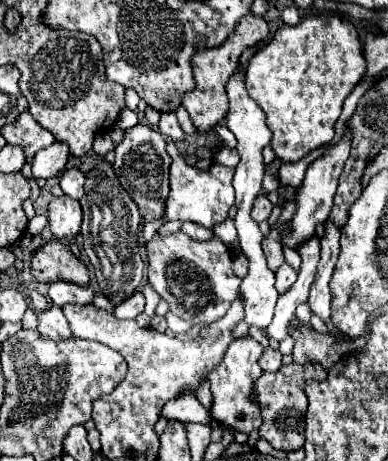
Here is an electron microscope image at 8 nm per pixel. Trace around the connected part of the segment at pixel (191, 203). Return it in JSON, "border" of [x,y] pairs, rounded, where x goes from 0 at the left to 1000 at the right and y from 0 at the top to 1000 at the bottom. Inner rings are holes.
{"border":[[[433,308],[433,334],[443,338],[438,364],[438,421],[428,430],[428,473],[433,477],[469,477],[469,482],[505,482],[531,495],[552,495],[557,486],[588,473],[588,456],[603,443],[603,364],[546,356],[541,369],[515,369],[505,360],[485,360],[479,347],[459,334],[448,308]]]}

